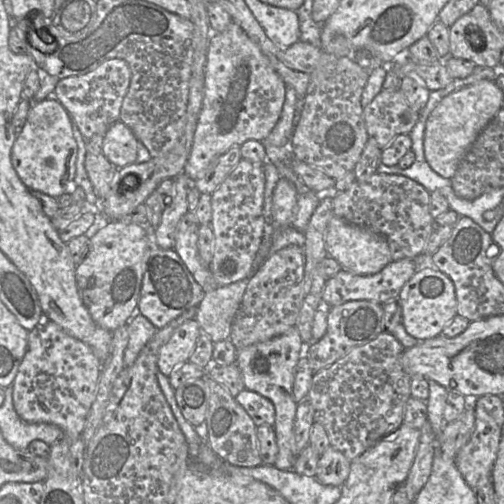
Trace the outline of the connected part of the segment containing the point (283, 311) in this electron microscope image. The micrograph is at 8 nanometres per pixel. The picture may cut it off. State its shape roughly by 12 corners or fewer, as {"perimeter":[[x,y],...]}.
{"perimeter":[[303,248],[248,278],[231,327],[238,350],[280,336],[304,298]]}

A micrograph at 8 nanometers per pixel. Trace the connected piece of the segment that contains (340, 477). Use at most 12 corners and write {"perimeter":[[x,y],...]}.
{"perimeter":[[329,446],[315,477],[323,485],[342,486],[351,461]]}

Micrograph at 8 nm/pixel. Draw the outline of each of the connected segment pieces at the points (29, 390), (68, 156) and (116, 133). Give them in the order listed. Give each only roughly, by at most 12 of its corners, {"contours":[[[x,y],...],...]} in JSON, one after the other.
{"contours":[[[42,313],[11,386],[25,422],[81,438],[102,363]],[[58,100],[31,101],[11,163],[29,189],[57,198],[77,143]],[[121,121],[103,136],[102,153],[117,168],[133,164],[139,140]]]}

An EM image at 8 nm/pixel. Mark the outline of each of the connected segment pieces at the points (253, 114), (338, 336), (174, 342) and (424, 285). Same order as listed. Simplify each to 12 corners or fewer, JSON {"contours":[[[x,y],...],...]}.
{"contours":[[[234,21],[209,36],[183,172],[262,141],[286,84]],[[381,304],[329,308],[326,333],[305,345],[318,372],[385,327]],[[195,318],[176,328],[159,350],[169,378],[188,361],[201,329]],[[418,268],[397,301],[406,332],[442,334],[457,315],[452,280]]]}

